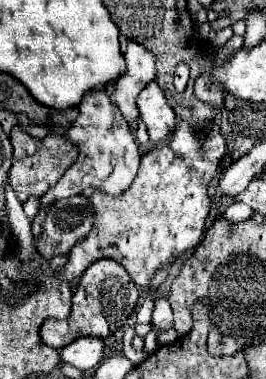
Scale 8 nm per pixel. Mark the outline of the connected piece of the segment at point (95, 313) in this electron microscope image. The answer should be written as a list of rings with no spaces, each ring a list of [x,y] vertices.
[[[101,259],[97,263],[90,265],[82,275],[80,282],[75,289],[75,303],[71,309],[71,315],[67,321],[57,321],[57,319],[47,319],[41,327],[41,339],[45,345],[63,349],[69,343],[73,343],[79,337],[85,335],[95,335],[95,337],[107,337],[115,333],[119,327],[125,325],[129,315],[133,313],[137,305],[137,287],[127,275],[127,271],[115,263],[113,259]]]

